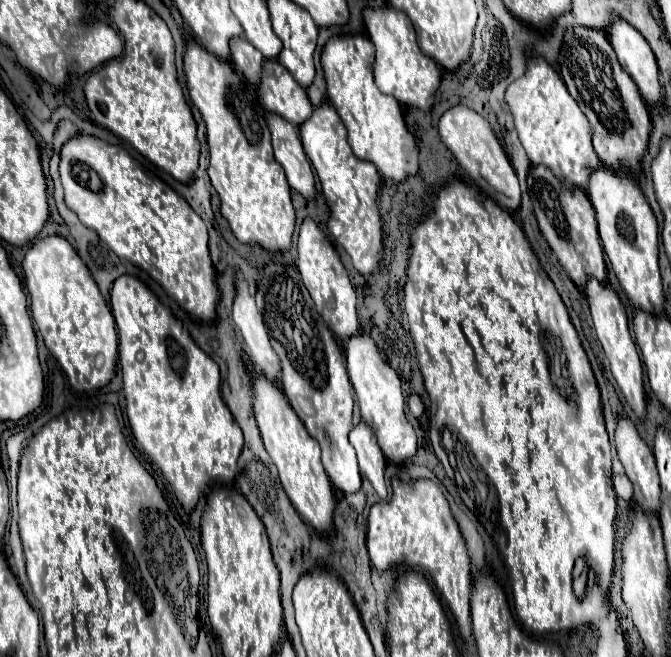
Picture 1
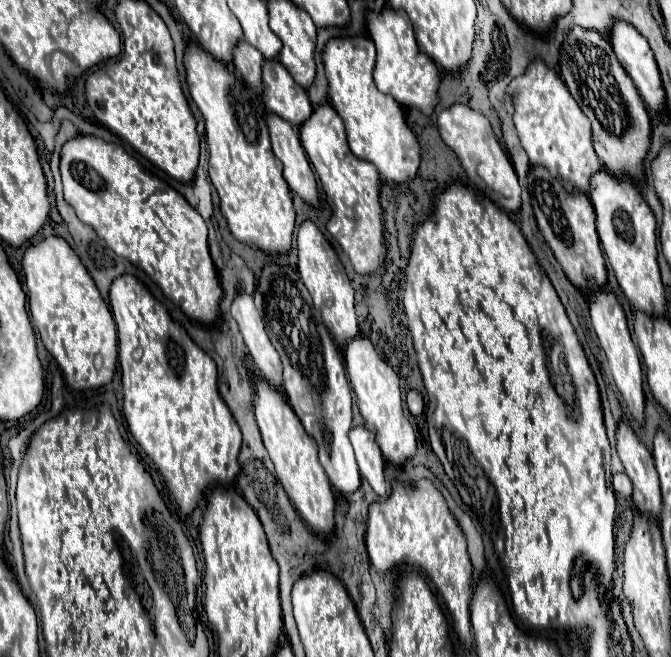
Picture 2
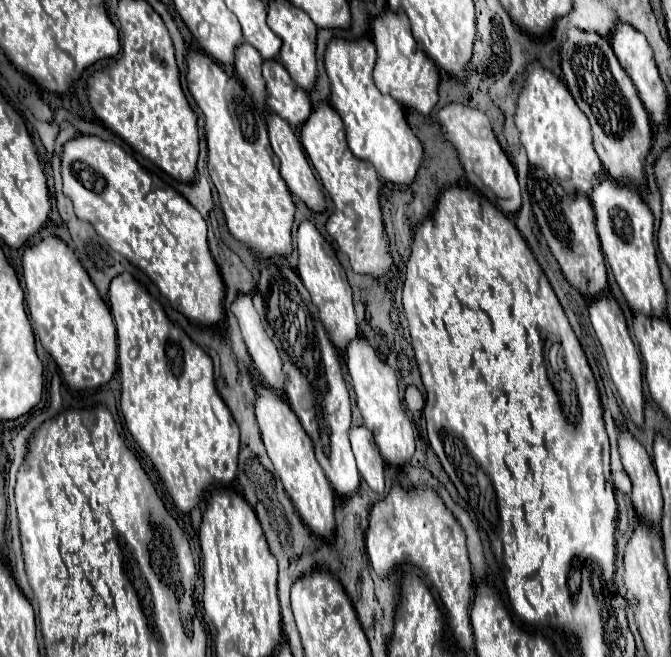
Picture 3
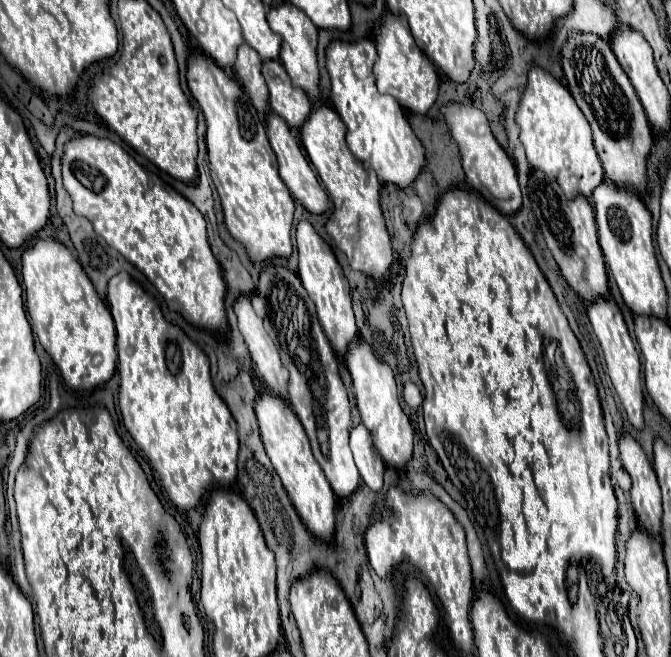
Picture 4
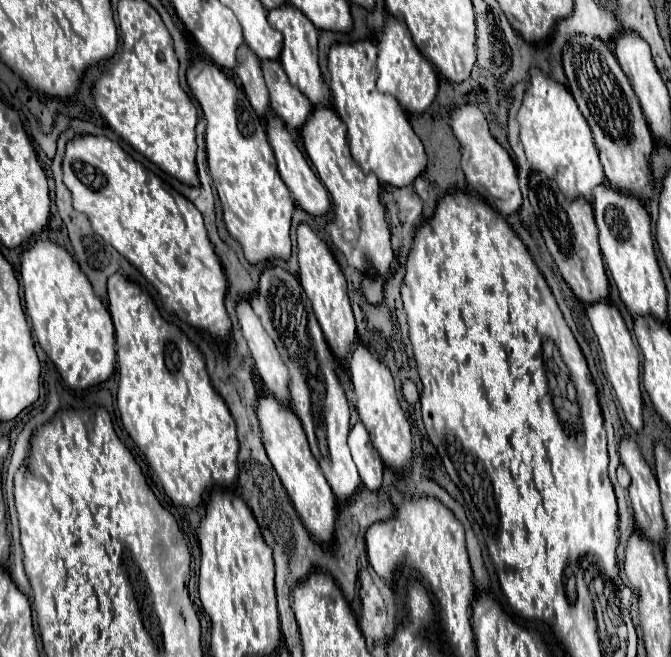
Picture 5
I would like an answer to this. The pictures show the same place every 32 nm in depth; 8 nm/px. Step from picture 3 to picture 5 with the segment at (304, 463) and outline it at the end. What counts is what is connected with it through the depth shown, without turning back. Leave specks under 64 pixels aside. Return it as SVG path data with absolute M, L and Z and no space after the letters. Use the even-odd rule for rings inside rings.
M260 398L256 406L256 414L260 420L260 430L262 430L262 442L266 448L266 454L280 476L302 524L308 528L308 532L322 544L328 544L334 534L334 520L336 520L336 498L326 482L324 474L320 472L320 466L316 464L304 428L298 420L298 416L290 410L284 408L276 398Z

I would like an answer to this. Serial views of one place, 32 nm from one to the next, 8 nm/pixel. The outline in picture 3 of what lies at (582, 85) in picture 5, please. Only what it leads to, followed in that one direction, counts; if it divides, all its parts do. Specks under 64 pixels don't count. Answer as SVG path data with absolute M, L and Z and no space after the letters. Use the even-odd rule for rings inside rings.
M570 28L568 38L560 48L560 58L562 78L576 104L592 124L594 150L600 156L604 170L608 176L620 182L642 186L644 160L652 146L652 124L630 76L624 72L624 68L620 68L610 42L596 32Z

